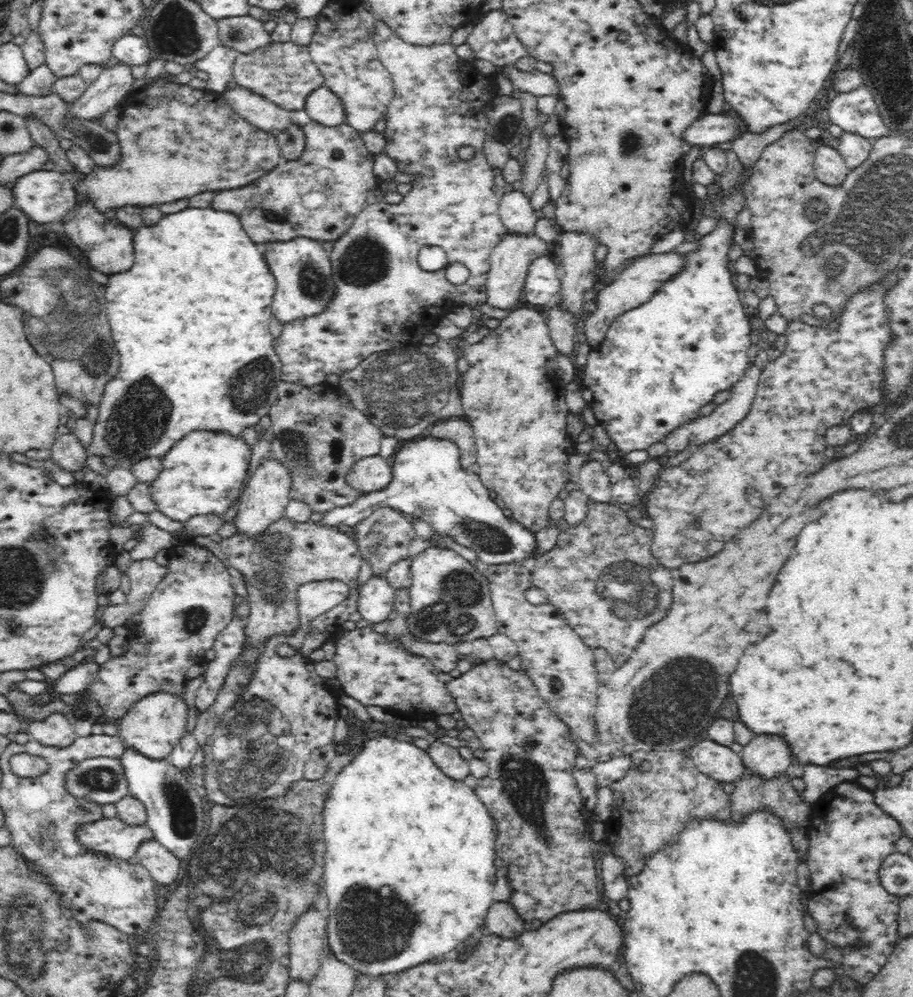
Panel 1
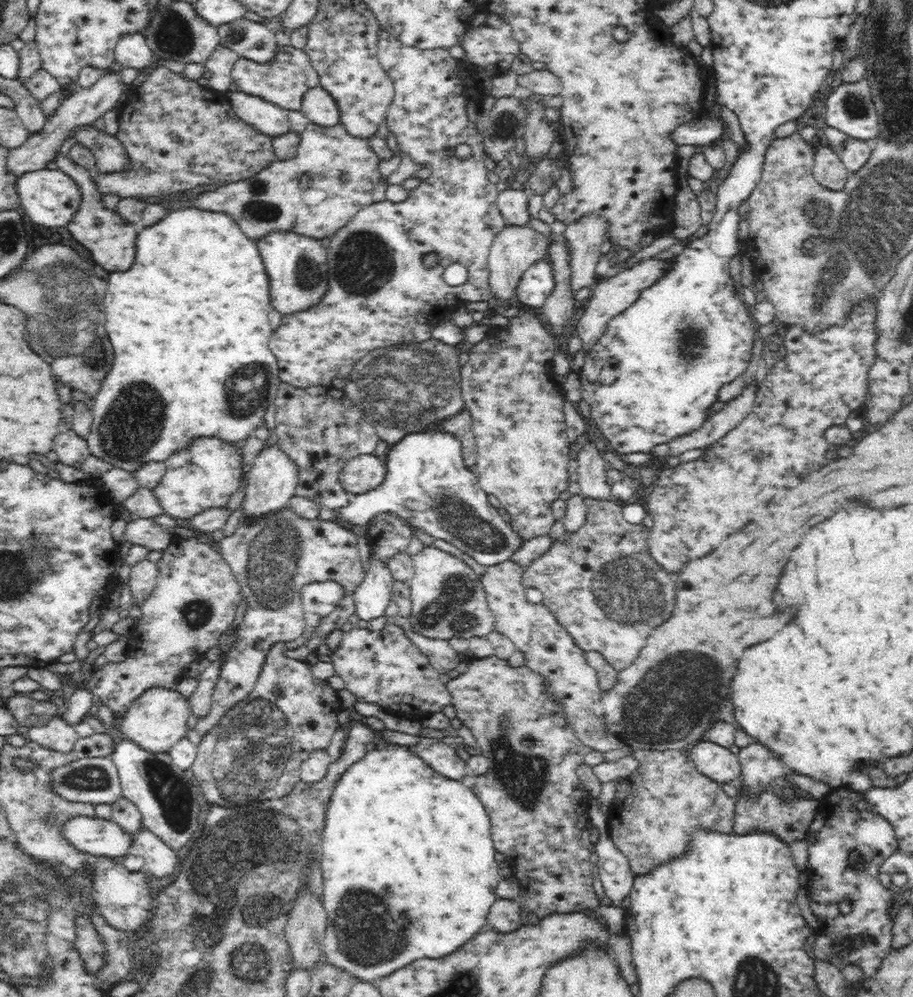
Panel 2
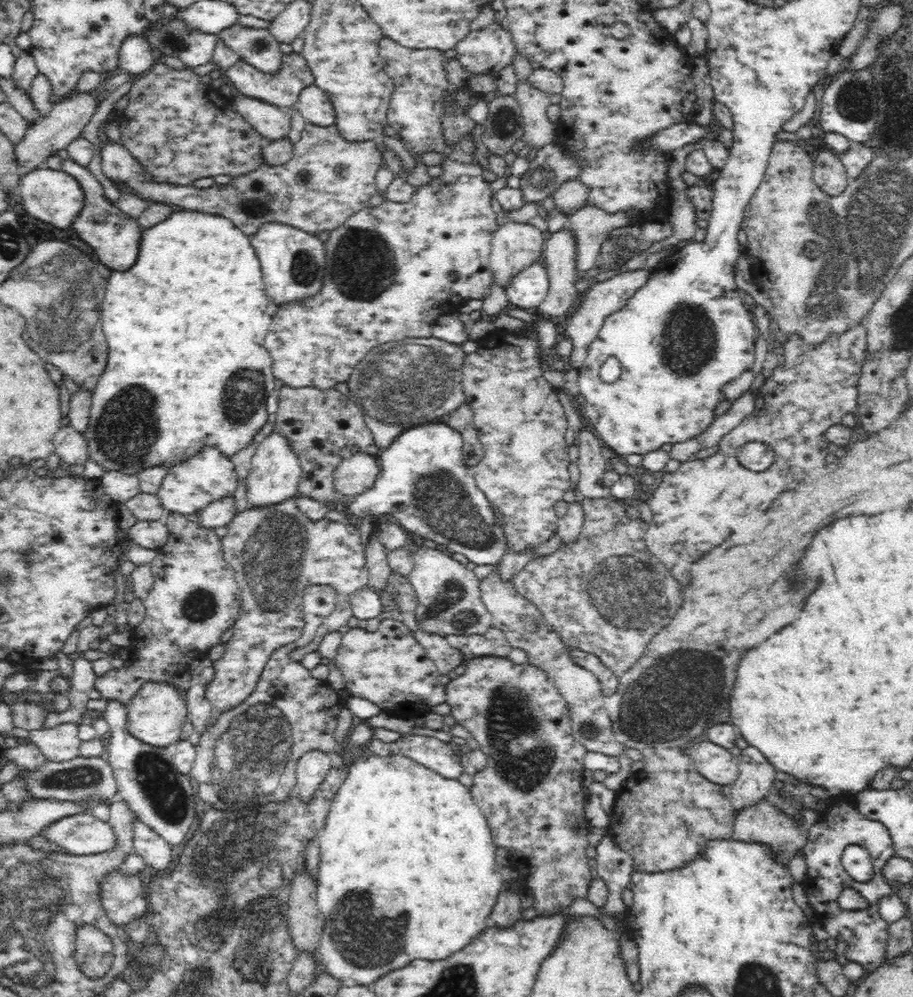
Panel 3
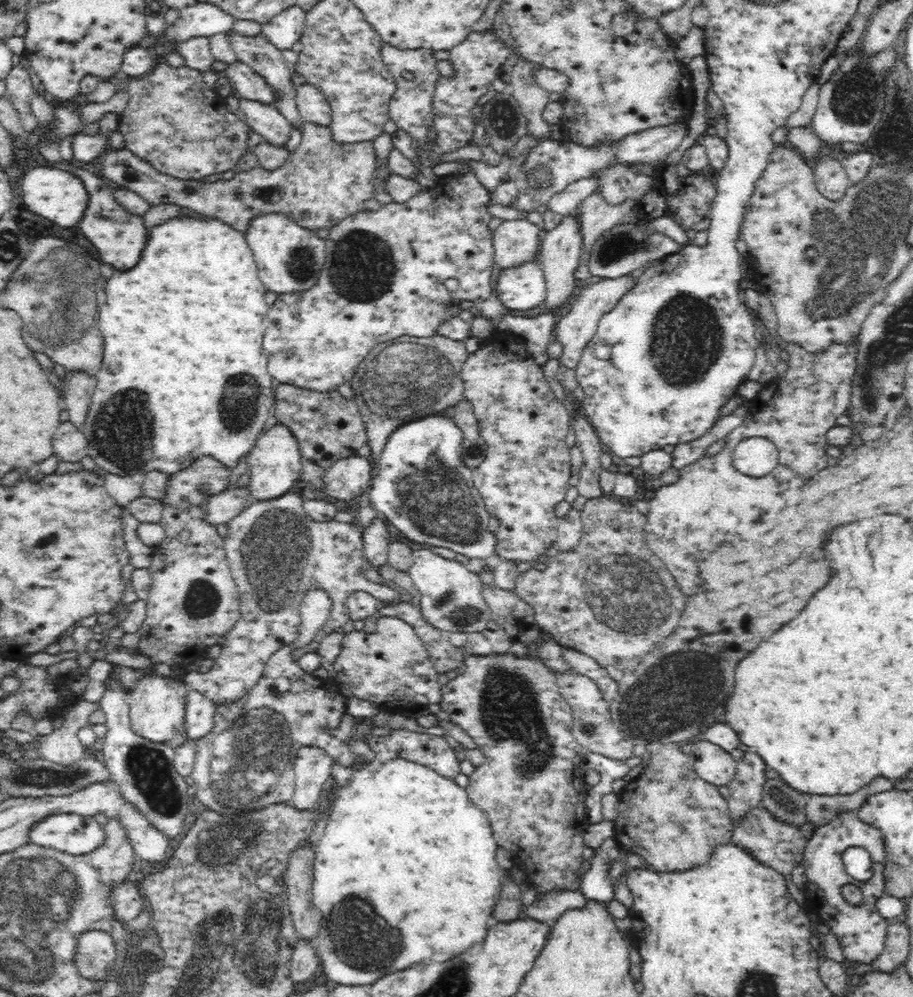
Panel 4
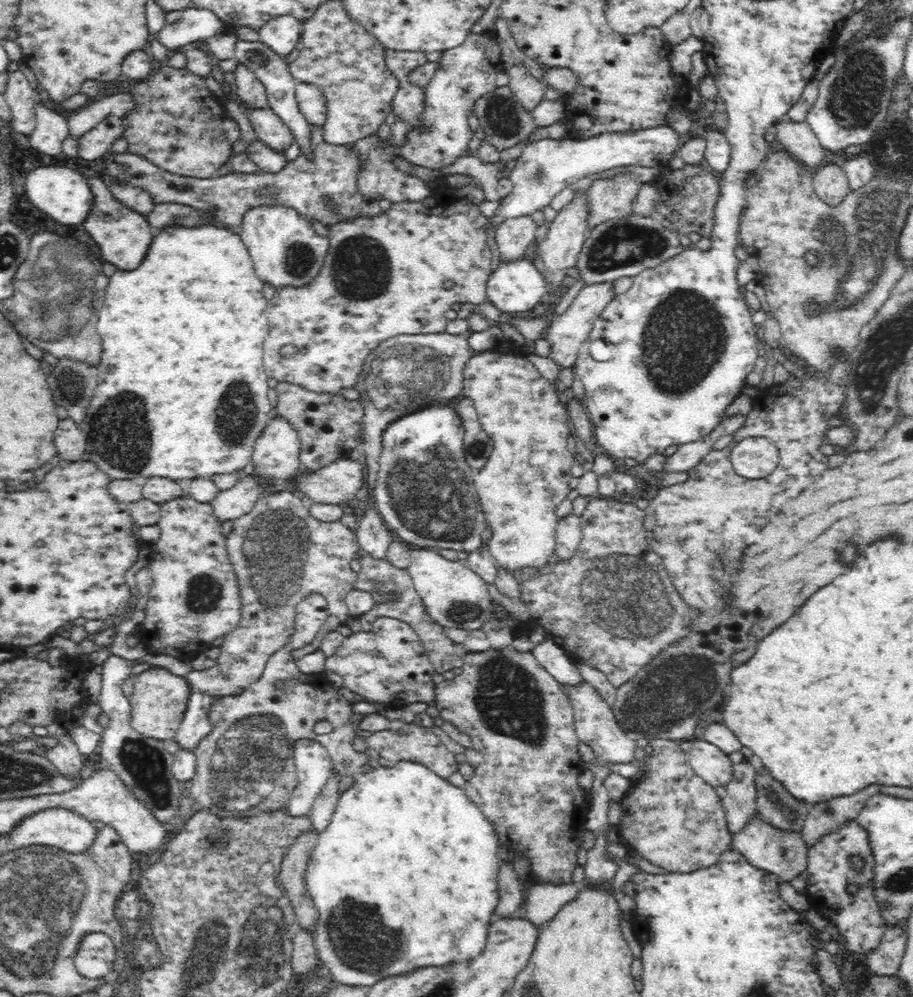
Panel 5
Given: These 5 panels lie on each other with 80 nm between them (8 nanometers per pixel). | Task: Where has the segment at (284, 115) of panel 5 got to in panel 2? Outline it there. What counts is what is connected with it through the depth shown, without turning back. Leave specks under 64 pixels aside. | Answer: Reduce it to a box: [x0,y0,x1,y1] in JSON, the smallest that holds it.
[218,17,276,64]

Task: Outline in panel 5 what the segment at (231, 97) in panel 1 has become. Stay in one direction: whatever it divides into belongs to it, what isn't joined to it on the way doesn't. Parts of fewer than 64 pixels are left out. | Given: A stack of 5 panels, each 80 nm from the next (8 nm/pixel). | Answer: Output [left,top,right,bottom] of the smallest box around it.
[244,106,295,152]

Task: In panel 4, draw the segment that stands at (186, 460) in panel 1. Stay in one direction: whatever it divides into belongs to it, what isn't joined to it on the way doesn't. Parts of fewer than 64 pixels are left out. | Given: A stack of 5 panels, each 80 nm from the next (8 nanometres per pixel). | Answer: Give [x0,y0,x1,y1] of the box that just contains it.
[163,456,230,510]

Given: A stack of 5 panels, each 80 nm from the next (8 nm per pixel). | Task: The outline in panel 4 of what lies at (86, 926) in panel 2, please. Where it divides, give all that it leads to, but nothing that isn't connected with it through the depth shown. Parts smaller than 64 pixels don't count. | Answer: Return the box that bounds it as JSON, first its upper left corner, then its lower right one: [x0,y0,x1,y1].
[74,930,116,980]

